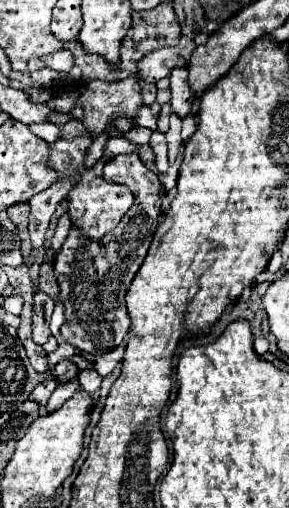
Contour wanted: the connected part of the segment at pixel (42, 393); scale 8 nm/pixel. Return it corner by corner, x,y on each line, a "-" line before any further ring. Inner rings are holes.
51,379
51,381
45,381
45,383
37,385
37,387
33,389
33,393
31,393
31,401
35,401
41,409
45,409
45,405
47,405
47,401
49,401
51,393
55,391
55,387
57,387
55,379

